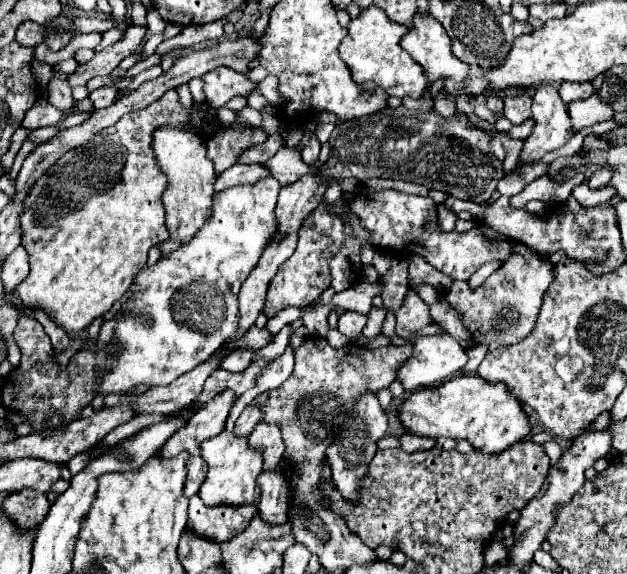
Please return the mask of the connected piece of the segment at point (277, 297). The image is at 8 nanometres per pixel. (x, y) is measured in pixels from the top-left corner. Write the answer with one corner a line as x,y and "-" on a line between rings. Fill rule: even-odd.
324,206
316,208
302,224
298,232
298,246
296,252
278,268
276,276
270,282
264,314
274,318
276,312
288,306
308,306
320,298
320,294
330,286
330,268
328,258
336,254
336,248
344,240
344,226
338,216
330,216

